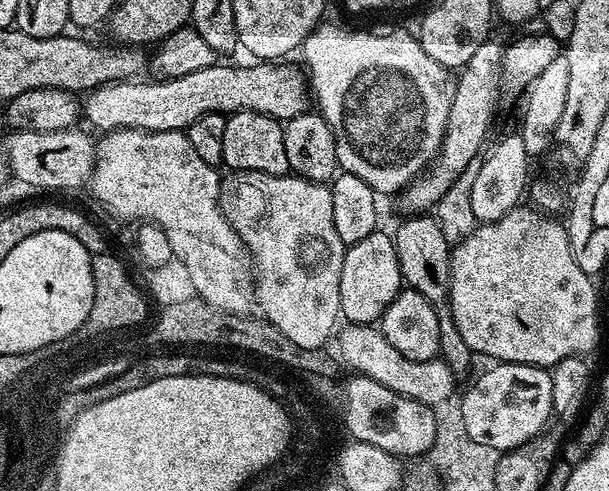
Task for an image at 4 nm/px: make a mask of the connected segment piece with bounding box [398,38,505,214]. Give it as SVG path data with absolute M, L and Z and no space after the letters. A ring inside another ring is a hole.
M489 38L482 46L478 46L474 58L470 58L470 62L459 69L450 118L444 131L444 147L431 167L399 193L398 200L404 214L424 214L435 209L446 190L469 164L470 158L482 152L484 139L492 128L492 119L496 116L496 107L500 104L500 96L502 97L500 67L504 61L504 49L503 43L499 44L495 38Z

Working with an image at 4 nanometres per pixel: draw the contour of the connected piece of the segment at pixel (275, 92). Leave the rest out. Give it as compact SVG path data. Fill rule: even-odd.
M217 62L210 65L206 70L194 70L194 74L182 74L173 80L159 79L154 84L136 84L140 82L113 82L111 84L103 84L100 88L93 88L83 97L82 100L82 116L86 121L89 120L94 127L100 128L101 133L115 132L118 128L137 128L138 130L146 130L147 132L184 132L191 124L198 122L198 118L202 118L206 114L214 114L215 112L223 112L231 114L234 112L257 112L258 114L266 114L272 116L275 120L287 122L293 120L301 112L309 111L310 108L310 81L303 67L288 64L292 62L252 62L249 68L235 68L232 64L223 64Z

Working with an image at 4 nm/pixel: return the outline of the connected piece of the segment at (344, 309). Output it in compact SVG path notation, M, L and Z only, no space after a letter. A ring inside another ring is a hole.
M383 230L372 232L362 242L354 242L343 249L341 270L341 313L345 321L375 325L402 291L396 241Z

